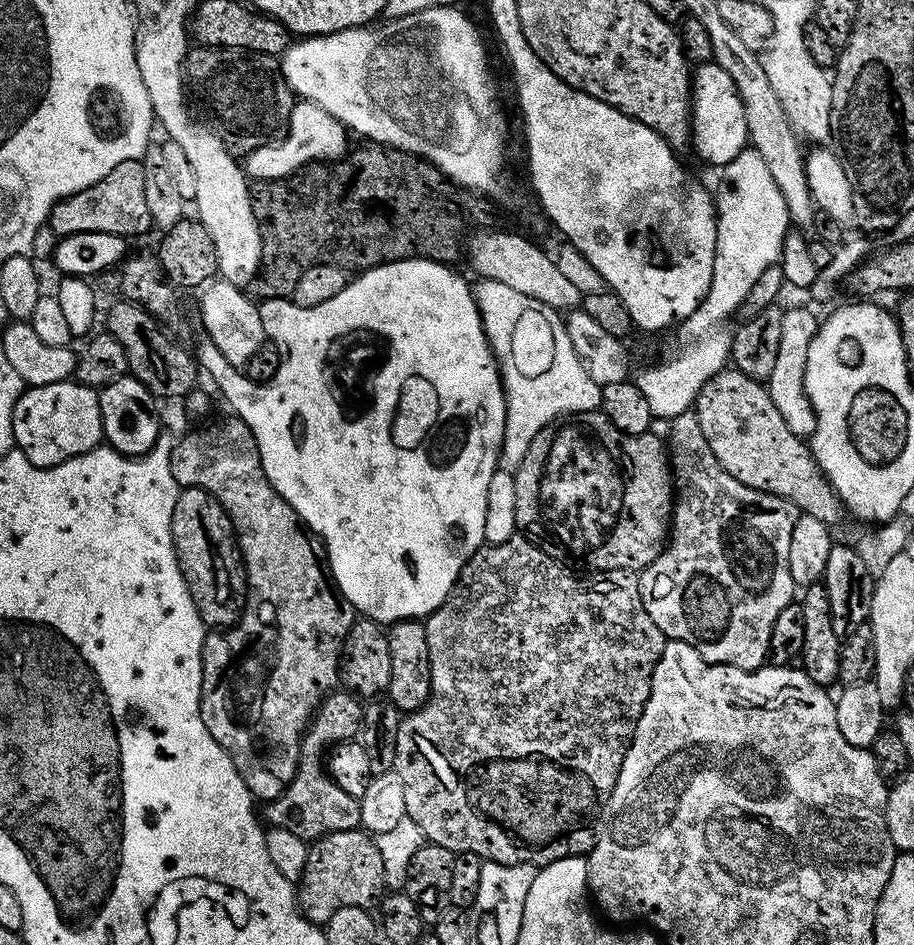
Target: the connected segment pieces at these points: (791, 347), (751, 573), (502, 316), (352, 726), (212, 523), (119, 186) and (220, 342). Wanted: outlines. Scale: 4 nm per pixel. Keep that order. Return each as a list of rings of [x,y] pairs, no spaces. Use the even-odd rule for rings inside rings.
[[[792,308],[784,312],[782,318],[782,342],[778,342],[778,358],[774,362],[774,374],[766,382],[770,398],[774,398],[774,406],[778,414],[782,414],[786,426],[794,430],[794,434],[801,438],[811,437],[816,429],[816,415],[812,409],[810,398],[804,389],[804,375],[806,374],[806,350],[818,327],[818,316],[811,312],[813,309]]]
[[[695,411],[671,417],[666,435],[666,451],[674,481],[674,503],[670,535],[664,551],[639,573],[642,606],[654,618],[654,626],[668,640],[681,640],[711,664],[729,664],[747,672],[765,667],[769,659],[770,630],[778,614],[793,603],[798,586],[790,574],[790,533],[802,515],[788,500],[750,486],[742,486],[738,478],[730,478],[714,458]]]
[[[481,279],[479,283],[480,285],[475,285],[474,288],[476,305],[484,323],[484,333],[488,335],[488,344],[496,358],[496,365],[500,367],[500,378],[504,382],[504,397],[508,407],[498,468],[501,472],[515,473],[522,458],[526,458],[526,450],[530,450],[530,442],[534,442],[534,438],[543,428],[549,427],[553,421],[565,414],[595,412],[600,408],[601,385],[596,384],[594,378],[590,378],[590,374],[584,369],[557,309],[538,302],[538,298],[518,294],[518,290],[513,290],[503,282]]]
[[[333,690],[325,696],[309,723],[308,731],[300,741],[296,776],[290,781],[286,791],[267,805],[268,816],[272,819],[271,827],[285,828],[290,830],[290,834],[298,834],[298,838],[309,842],[331,832],[359,827],[361,822],[359,797],[346,794],[332,781],[326,767],[326,749],[355,739],[359,735],[362,723],[363,705],[353,693]]]
[[[223,508],[221,512],[184,512],[180,520],[170,518],[170,530],[176,524],[184,524],[184,528],[196,528],[196,544],[184,544],[184,540],[172,540],[178,558],[178,566],[182,570],[182,578],[190,590],[190,598],[202,618],[202,622],[212,630],[223,630],[240,621],[240,613],[244,611],[246,580],[244,574],[244,558],[240,555],[238,533],[232,527],[232,520]],[[192,572],[208,572],[208,576],[216,576],[216,580],[224,580],[224,588],[216,588],[216,592],[208,592]],[[208,596],[216,596],[212,604],[208,604]]]
[[[142,159],[118,162],[118,166],[114,166],[106,178],[94,182],[94,186],[86,186],[86,190],[78,190],[78,194],[58,201],[48,215],[47,227],[52,228],[53,237],[56,238],[87,232],[133,238],[142,235],[147,228],[151,229],[153,223],[149,204],[146,203]]]
[[[223,278],[213,279],[201,292],[204,293],[200,296],[200,320],[208,327],[207,339],[222,350],[226,362],[247,366],[250,358],[254,358],[254,350],[266,339],[257,301],[243,287]]]

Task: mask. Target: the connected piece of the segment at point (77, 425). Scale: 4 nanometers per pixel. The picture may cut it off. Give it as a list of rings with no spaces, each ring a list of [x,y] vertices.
[[[69,378],[46,386],[28,386],[21,392],[12,415],[12,442],[34,466],[53,468],[101,447],[104,440],[97,389]]]

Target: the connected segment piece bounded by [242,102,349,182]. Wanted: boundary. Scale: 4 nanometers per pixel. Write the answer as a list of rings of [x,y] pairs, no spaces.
[[[296,102],[293,103],[292,113],[288,119],[286,135],[258,150],[249,152],[247,156],[243,157],[242,167],[245,173],[256,182],[282,180],[315,161],[343,157],[349,147],[344,134],[346,134],[345,126],[339,120],[335,120],[326,110],[318,107],[317,104]]]

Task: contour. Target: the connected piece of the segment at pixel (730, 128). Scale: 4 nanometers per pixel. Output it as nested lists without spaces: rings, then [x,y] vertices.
[[[714,62],[697,64],[692,77],[692,139],[696,152],[704,160],[723,166],[729,164],[749,143],[748,123],[744,117],[744,103],[730,80],[730,74]]]

